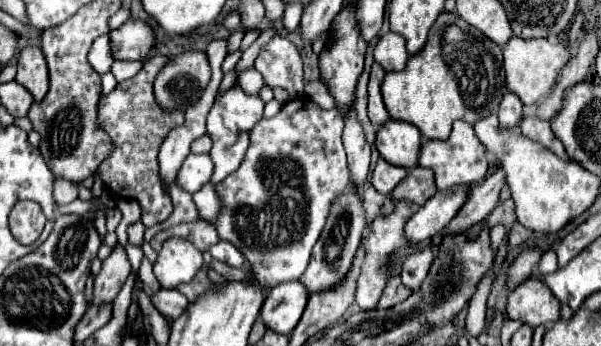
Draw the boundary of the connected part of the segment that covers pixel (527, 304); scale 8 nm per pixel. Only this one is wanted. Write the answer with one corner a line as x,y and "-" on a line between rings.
532,274
522,286
516,286
506,300
506,314
510,320
522,320
536,328
538,324
552,324
560,318
560,302
538,282
540,276

